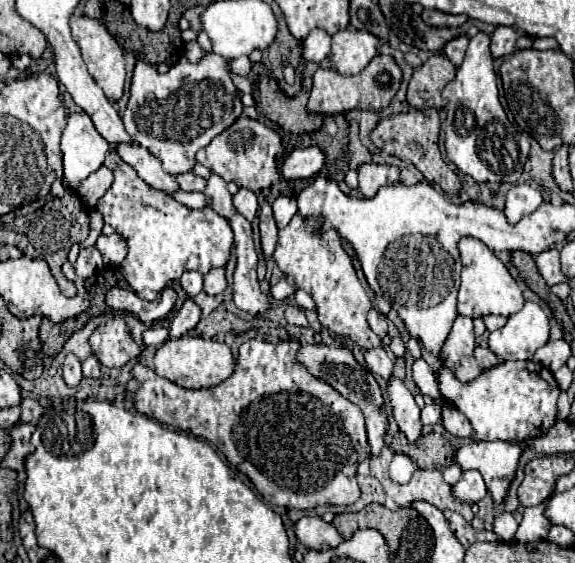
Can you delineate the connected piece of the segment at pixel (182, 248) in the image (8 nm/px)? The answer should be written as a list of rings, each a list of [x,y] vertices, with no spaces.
[[[125,162],[113,168],[113,184],[105,192],[105,196],[97,202],[95,208],[105,218],[105,224],[111,224],[115,228],[115,232],[127,240],[127,256],[121,262],[121,272],[123,272],[123,278],[129,282],[129,286],[143,300],[157,300],[157,296],[165,288],[165,284],[169,280],[179,280],[183,272],[195,270],[195,272],[207,274],[211,268],[225,266],[231,256],[233,230],[225,218],[221,218],[211,208],[191,210],[185,204],[179,204],[173,198],[169,198],[165,192],[153,190]]]

